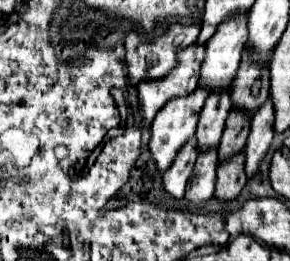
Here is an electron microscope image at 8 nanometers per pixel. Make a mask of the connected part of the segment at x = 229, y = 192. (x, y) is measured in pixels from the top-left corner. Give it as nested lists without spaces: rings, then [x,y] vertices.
[[[238,154],[218,166],[218,178],[216,178],[216,190],[214,196],[220,202],[230,202],[234,200],[240,190],[246,184],[246,174],[244,174],[244,154]]]

